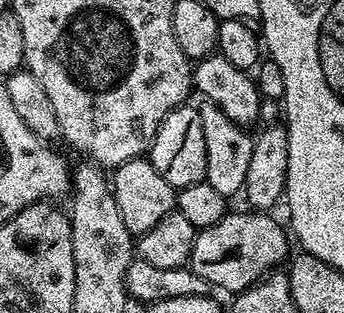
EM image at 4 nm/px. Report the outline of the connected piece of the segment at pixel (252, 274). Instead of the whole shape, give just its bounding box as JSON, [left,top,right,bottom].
[189,210,289,294]

